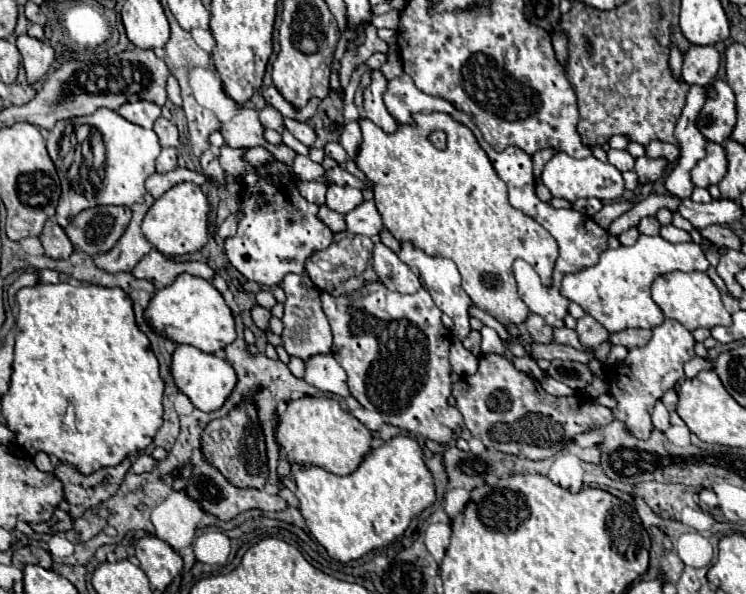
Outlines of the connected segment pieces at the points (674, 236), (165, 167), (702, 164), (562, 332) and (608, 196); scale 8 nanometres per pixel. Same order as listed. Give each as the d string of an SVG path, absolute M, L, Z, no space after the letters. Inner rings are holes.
M668 225L662 227L660 235L662 235L666 241L672 241L672 243L686 243L686 241L692 241L690 233L680 231L680 229L676 229L676 227L668 227Z
M174 147L162 149L162 153L156 159L156 171L158 173L168 173L170 169L174 169L176 167L176 157L178 157L178 151Z
M708 143L706 157L698 161L696 167L690 171L692 183L702 189L708 189L710 185L718 185L720 179L726 175L726 167L728 161L724 155L724 147L718 143Z
M562 327L562 329L554 329L554 343L560 343L560 345L570 345L570 347L576 347L576 349L582 349L578 337L576 337L576 331L568 329L568 327Z
M556 153L548 161L548 165L542 171L542 183L550 189L552 197L562 197L562 199L568 199L570 203L576 201L578 197L596 197L600 201L612 201L620 197L620 191L624 187L622 175L614 165L602 163L596 157L574 159L566 153Z

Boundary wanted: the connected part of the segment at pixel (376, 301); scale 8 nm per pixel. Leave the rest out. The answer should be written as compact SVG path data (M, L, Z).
M366 283L362 291L352 295L332 297L322 293L322 309L334 335L332 355L348 375L352 397L356 397L362 407L380 413L390 425L420 435L422 439L440 443L452 441L454 429L462 425L460 411L448 403L452 387L448 349L452 335L442 325L442 311L434 305L430 293L426 289L418 289L414 295L402 295L386 289L382 283Z

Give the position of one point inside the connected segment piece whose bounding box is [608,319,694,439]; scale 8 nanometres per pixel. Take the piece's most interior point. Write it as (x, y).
(648, 372)

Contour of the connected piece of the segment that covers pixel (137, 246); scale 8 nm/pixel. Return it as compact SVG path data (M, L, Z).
M146 195L144 203L136 203L132 205L132 221L128 225L128 229L124 231L124 235L120 237L120 241L104 255L94 257L96 265L102 267L108 273L118 273L118 271L132 271L134 265L146 255L150 253L152 245L146 241L146 237L140 231L140 223L146 215L146 211L152 207L154 197Z

